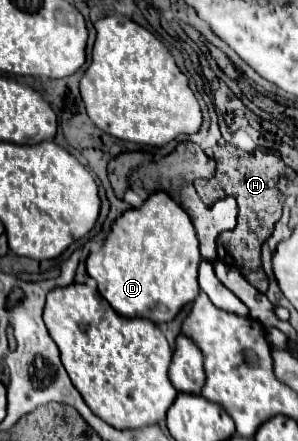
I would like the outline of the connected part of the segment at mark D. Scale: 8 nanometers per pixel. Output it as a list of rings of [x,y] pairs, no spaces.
[[[156,191],[140,207],[124,211],[112,223],[112,229],[100,251],[92,253],[86,259],[86,271],[92,279],[96,279],[100,295],[114,307],[114,311],[118,311],[118,315],[164,323],[172,321],[180,313],[180,309],[198,295],[200,287],[196,275],[200,261],[202,257],[198,253],[198,239],[190,217],[182,207],[178,207],[178,203],[174,203],[174,199],[170,199],[170,195]]]

